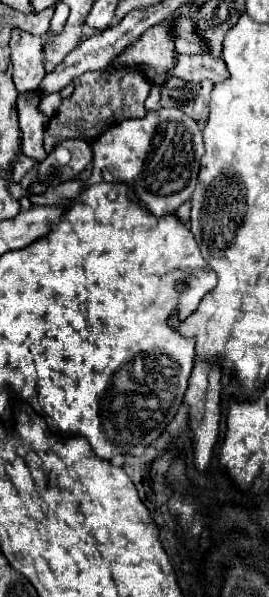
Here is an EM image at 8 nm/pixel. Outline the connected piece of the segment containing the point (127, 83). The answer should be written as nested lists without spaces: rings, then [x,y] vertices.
[[[105,68],[87,72],[75,80],[75,92],[71,98],[63,100],[57,116],[47,124],[45,130],[45,150],[51,152],[57,142],[67,138],[95,140],[105,128],[119,124],[121,120],[145,116],[145,98],[149,96],[147,80],[137,72],[125,69]]]

